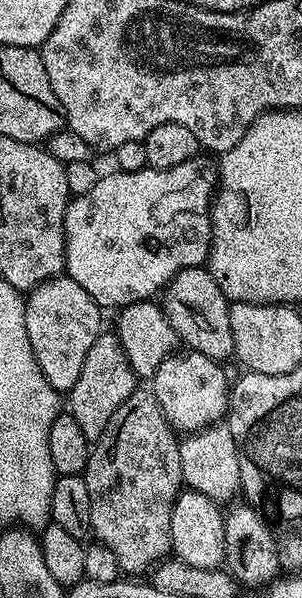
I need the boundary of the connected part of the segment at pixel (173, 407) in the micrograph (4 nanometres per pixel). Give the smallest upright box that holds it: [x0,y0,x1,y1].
[151,352,231,431]

